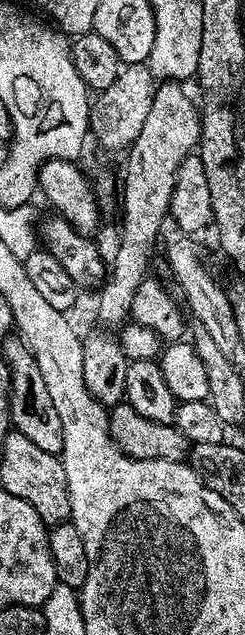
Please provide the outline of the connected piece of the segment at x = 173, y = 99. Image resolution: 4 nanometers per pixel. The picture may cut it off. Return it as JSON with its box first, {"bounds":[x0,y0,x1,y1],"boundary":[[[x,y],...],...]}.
{"bounds":[98,83,202,326],"boundary":[[[162,83],[157,86],[155,99],[149,108],[148,119],[140,130],[135,141],[128,148],[126,157],[126,178],[120,181],[120,197],[122,193],[122,238],[118,241],[118,250],[114,253],[114,265],[109,266],[108,276],[101,286],[102,294],[98,297],[98,317],[106,325],[121,326],[130,317],[132,295],[136,295],[136,287],[147,277],[150,259],[154,255],[154,244],[158,241],[158,232],[162,224],[170,217],[170,204],[174,187],[178,183],[178,172],[184,159],[197,150],[202,139],[202,119],[199,106],[185,93],[178,83]]]}

